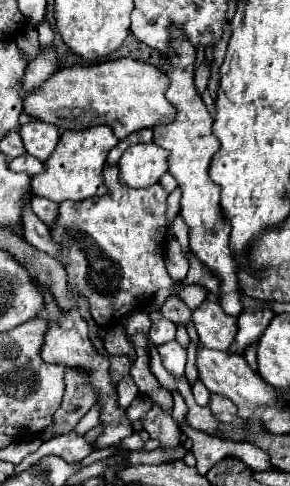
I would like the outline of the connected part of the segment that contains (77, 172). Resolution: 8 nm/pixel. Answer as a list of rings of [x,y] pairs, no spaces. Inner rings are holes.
[[[106,124],[92,126],[86,130],[64,130],[60,136],[60,144],[52,152],[52,156],[44,162],[46,172],[34,176],[30,180],[32,190],[36,196],[44,196],[54,202],[64,202],[64,200],[86,200],[92,196],[104,196],[104,162],[108,152],[118,144],[112,128]]]

